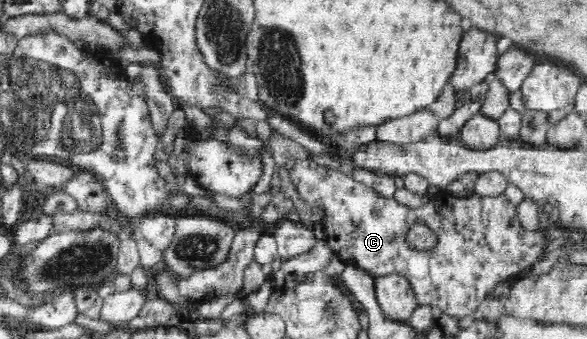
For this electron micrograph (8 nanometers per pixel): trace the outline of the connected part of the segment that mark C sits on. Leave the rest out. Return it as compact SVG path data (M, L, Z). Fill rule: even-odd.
M310 158L296 161L288 173L288 178L296 194L300 194L302 202L323 208L324 233L320 236L335 252L336 259L346 265L361 268L374 277L392 273L404 275L411 282L420 305L438 306L449 317L460 319L473 314L486 300L486 296L493 292L498 282L510 280L512 276L530 270L536 262L546 259L546 232L539 229L539 226L536 230L524 230L516 214L516 206L506 199L504 193L493 197L481 197L476 194L458 197L445 190L444 194L440 194L440 202L432 200L423 207L412 209L400 204L394 197L384 198L352 176L318 165ZM416 223L423 223L433 230L438 237L437 248L418 251L408 245L406 234Z

